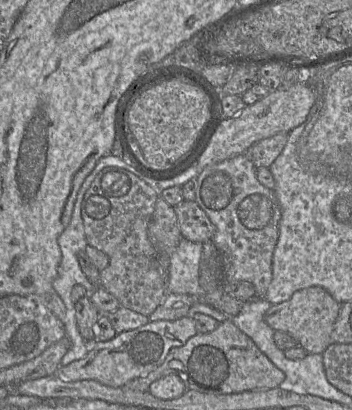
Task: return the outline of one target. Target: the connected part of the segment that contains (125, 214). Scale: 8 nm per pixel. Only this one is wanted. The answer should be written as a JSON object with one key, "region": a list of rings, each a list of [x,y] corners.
{"region":[[[105,167],[85,193],[81,206],[87,243],[104,252],[109,258],[107,267],[99,273],[101,286],[119,301],[121,307],[148,317],[167,295],[164,270],[148,236],[148,225],[158,198],[159,195],[154,189],[137,175],[119,167]]]}

